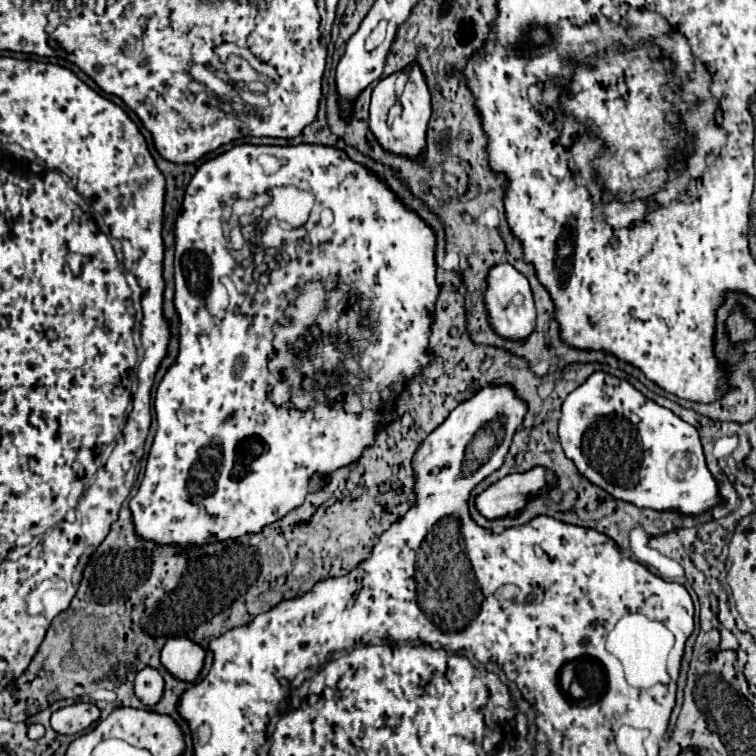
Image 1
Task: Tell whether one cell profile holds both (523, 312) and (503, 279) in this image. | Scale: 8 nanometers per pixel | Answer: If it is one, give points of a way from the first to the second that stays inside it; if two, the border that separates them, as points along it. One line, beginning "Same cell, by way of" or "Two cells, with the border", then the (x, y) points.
Same cell, by way of (524, 314), (528, 300), (524, 291)

